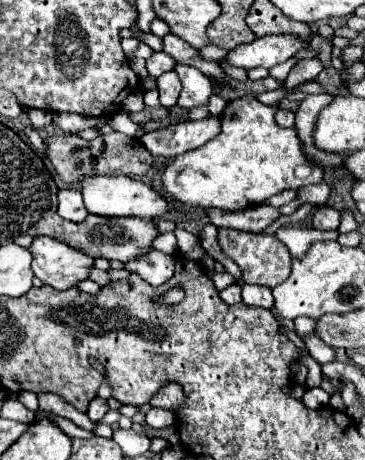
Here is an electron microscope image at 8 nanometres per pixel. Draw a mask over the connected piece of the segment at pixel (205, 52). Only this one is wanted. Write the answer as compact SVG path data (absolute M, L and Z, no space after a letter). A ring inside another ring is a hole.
M211 44L211 46L201 48L199 54L201 54L205 60L215 60L215 62L219 62L221 58L225 58L225 56L229 54L229 50L225 50L225 48L217 48L217 46Z

